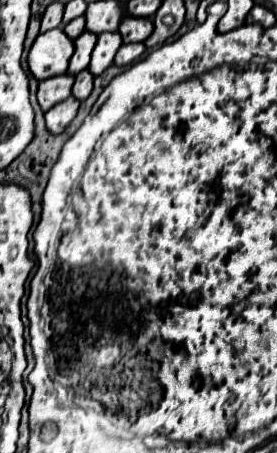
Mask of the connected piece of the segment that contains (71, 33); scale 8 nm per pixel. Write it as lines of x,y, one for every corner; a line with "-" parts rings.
81,16
81,18
75,18
75,20
71,20
69,24
65,24
65,34
71,38
71,40
75,40
77,36
81,36
83,34
83,30
85,30
85,16

